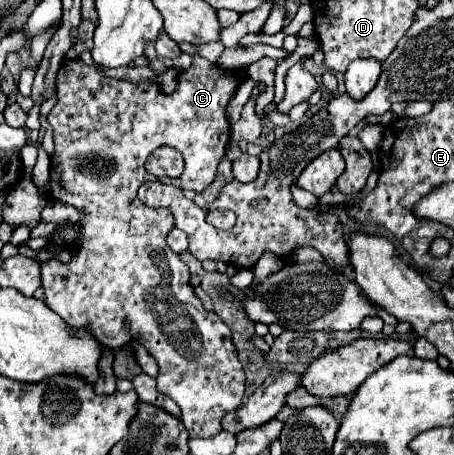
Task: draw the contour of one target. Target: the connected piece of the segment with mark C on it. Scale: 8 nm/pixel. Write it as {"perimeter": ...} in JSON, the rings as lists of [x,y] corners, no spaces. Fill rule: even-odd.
{"perimeter":[[[193,58],[193,66],[181,72],[179,88],[173,96],[163,94],[163,90],[155,82],[131,84],[125,80],[107,78],[95,66],[87,66],[81,60],[71,60],[63,64],[57,74],[59,100],[49,112],[49,124],[55,138],[49,196],[63,204],[83,208],[87,216],[79,222],[83,234],[79,242],[81,248],[75,252],[71,262],[43,264],[41,278],[45,304],[49,304],[49,308],[57,312],[71,328],[87,328],[95,336],[95,340],[113,350],[119,350],[123,344],[129,342],[129,338],[137,338],[157,360],[157,390],[177,402],[189,438],[211,438],[221,432],[221,426],[216,426],[220,425],[218,421],[224,414],[238,409],[242,404],[245,374],[231,340],[231,330],[217,314],[209,314],[201,306],[199,298],[189,286],[189,268],[179,260],[175,252],[171,252],[165,242],[167,230],[173,228],[171,214],[161,208],[151,210],[143,206],[137,198],[137,188],[145,180],[155,178],[147,174],[143,164],[159,146],[173,146],[185,158],[183,174],[179,178],[161,178],[163,182],[199,193],[215,180],[217,166],[225,156],[229,138],[229,120],[225,108],[237,86],[239,80],[235,78],[235,72],[227,72],[203,58]],[[123,320],[129,322],[129,330],[123,330]]]}

